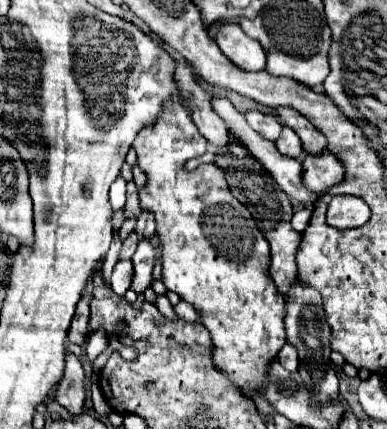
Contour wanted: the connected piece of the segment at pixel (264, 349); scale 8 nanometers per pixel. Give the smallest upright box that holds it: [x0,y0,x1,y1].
[132,101,286,397]

